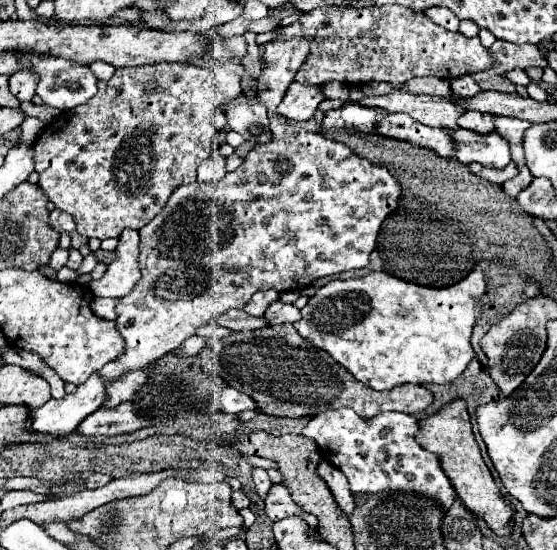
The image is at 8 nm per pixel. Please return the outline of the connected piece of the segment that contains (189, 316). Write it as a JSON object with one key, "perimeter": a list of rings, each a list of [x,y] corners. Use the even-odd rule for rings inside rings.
{"perimeter":[[[305,37],[275,39],[263,45],[263,75],[257,81],[257,95],[267,107],[275,139],[269,145],[255,147],[237,171],[227,173],[217,183],[177,187],[163,211],[139,231],[141,279],[135,283],[133,291],[121,297],[115,305],[117,331],[125,341],[123,355],[103,365],[85,383],[77,385],[75,393],[65,395],[63,399],[51,399],[43,407],[33,409],[31,421],[27,423],[29,431],[59,435],[71,433],[87,415],[105,403],[107,383],[131,371],[143,369],[161,355],[175,351],[187,337],[195,335],[199,327],[211,323],[211,319],[217,319],[227,309],[243,309],[259,289],[299,291],[319,277],[367,267],[369,255],[377,247],[381,223],[399,205],[401,187],[387,167],[373,165],[371,161],[355,155],[347,145],[327,139],[321,133],[311,133],[305,127],[293,127],[277,113],[277,105],[283,99],[285,89],[295,79],[307,55],[309,39]]]}

